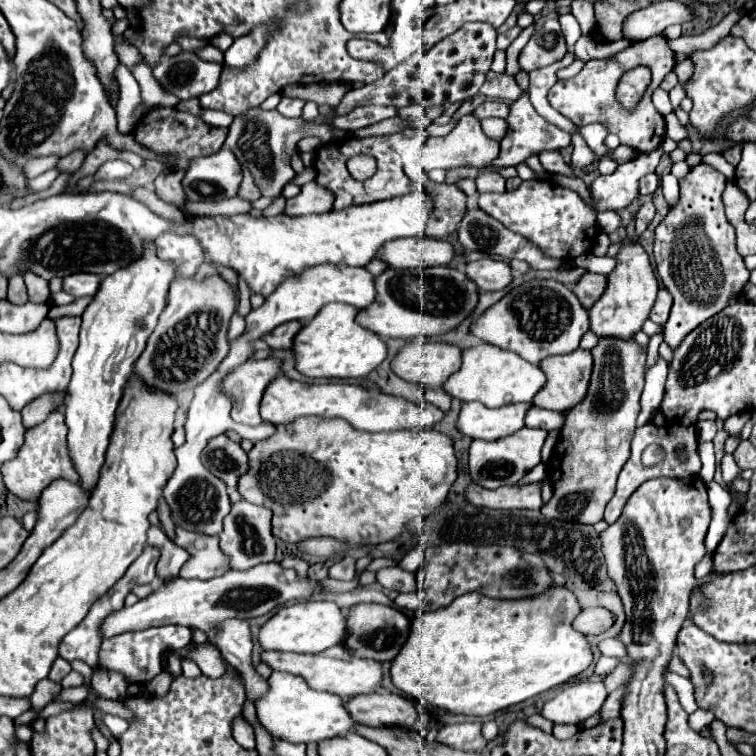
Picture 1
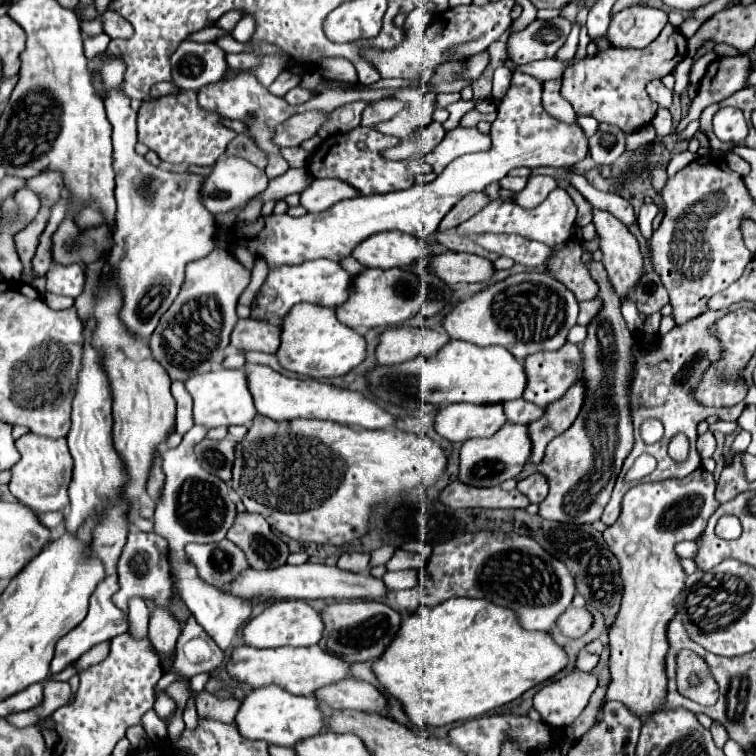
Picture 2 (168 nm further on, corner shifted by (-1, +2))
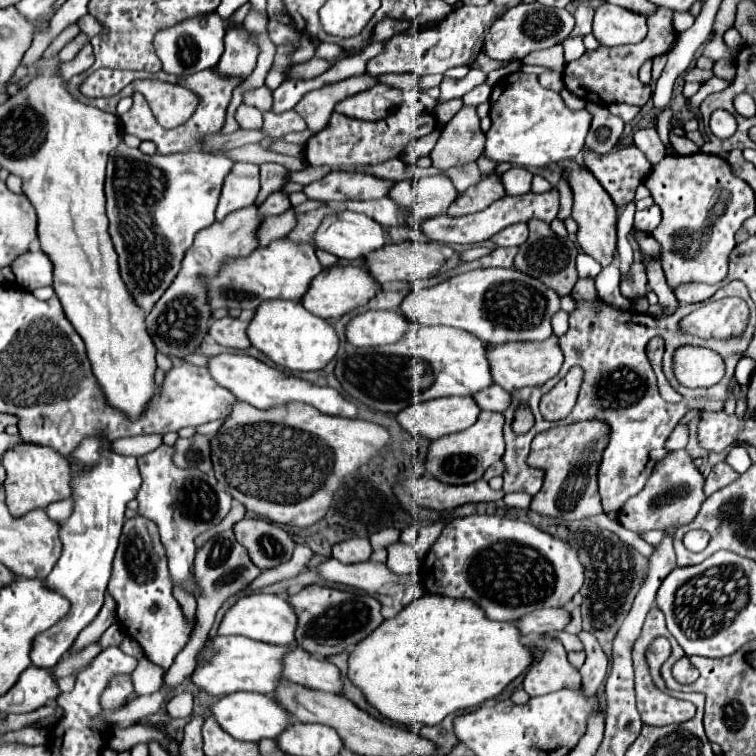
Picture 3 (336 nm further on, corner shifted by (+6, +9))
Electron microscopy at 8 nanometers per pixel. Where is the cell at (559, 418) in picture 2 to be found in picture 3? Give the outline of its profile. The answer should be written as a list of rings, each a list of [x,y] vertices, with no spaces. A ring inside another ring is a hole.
[[[577,301],[575,311],[569,315],[569,331],[559,337],[559,347],[565,353],[565,363],[561,367],[558,375],[541,385],[541,387],[523,387],[519,391],[511,393],[511,405],[503,411],[505,415],[505,425],[503,425],[503,437],[505,437],[505,453],[503,453],[503,463],[505,463],[505,473],[503,473],[503,491],[513,493],[513,491],[523,491],[529,495],[535,495],[541,485],[545,471],[537,467],[529,467],[525,463],[527,453],[533,437],[539,431],[545,431],[553,427],[555,423],[545,421],[539,413],[539,399],[541,395],[553,388],[567,373],[571,367],[579,365],[583,369],[583,383],[579,389],[577,403],[573,411],[565,417],[563,423],[577,423],[577,421],[589,421],[589,419],[599,419],[609,425],[609,443],[603,451],[603,459],[599,463],[597,471],[597,481],[599,481],[599,495],[603,503],[603,511],[619,511],[621,505],[635,493],[641,491],[645,481],[649,479],[653,467],[669,455],[665,451],[665,439],[669,437],[669,431],[687,415],[687,411],[695,407],[703,409],[713,409],[719,411],[723,409],[723,399],[727,393],[727,381],[725,377],[703,391],[693,391],[693,393],[683,393],[681,403],[667,403],[661,399],[657,391],[657,381],[653,375],[651,365],[647,363],[645,357],[645,345],[651,337],[661,335],[665,339],[665,359],[673,355],[673,351],[681,345],[713,345],[713,341],[707,339],[693,339],[687,333],[681,333],[679,321],[687,317],[691,311],[695,311],[695,305],[681,305],[677,309],[677,315],[671,317],[653,317],[645,313],[635,313],[635,311],[623,311],[617,307],[607,305],[605,301]],[[517,401],[527,401],[527,405],[533,409],[535,415],[535,425],[525,433],[525,435],[515,435],[511,431],[511,421],[513,421],[513,411],[517,409]]]

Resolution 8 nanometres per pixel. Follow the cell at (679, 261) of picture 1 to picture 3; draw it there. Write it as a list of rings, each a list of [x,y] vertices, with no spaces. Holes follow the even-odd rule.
[[[707,153],[661,159],[645,187],[663,213],[659,227],[651,235],[661,243],[661,265],[669,287],[689,281],[723,281],[729,251],[735,247],[735,231],[745,219],[755,215],[753,189],[733,175],[725,159]]]

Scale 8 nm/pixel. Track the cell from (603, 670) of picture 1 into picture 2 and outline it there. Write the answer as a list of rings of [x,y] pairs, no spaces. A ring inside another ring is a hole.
[[[582,650],[582,652],[578,654],[576,666],[578,666],[582,672],[592,672],[596,664],[598,664],[598,656],[596,656],[596,654],[590,654],[590,652],[586,652],[586,650]]]

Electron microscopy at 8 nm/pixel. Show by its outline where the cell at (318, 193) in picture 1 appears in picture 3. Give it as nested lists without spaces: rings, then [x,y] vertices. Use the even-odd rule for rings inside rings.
[[[331,171],[317,183],[305,187],[309,199],[317,199],[323,203],[331,201],[351,201],[351,199],[381,199],[391,191],[393,183],[355,171]]]

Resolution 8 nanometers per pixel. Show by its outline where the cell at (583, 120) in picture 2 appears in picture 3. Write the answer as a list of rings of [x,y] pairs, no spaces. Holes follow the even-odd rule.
[[[563,89],[560,95],[562,96],[567,107],[569,107],[569,109],[571,110],[581,110],[584,109],[586,106],[585,99],[577,97],[567,89]]]

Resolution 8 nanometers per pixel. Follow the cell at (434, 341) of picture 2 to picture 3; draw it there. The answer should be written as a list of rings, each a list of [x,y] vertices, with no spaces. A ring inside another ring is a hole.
[[[363,311],[345,325],[345,337],[353,347],[377,347],[395,343],[405,335],[409,319],[397,311]]]

